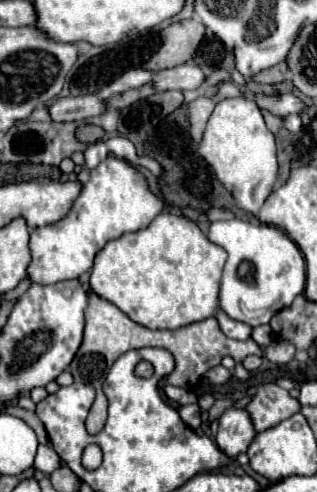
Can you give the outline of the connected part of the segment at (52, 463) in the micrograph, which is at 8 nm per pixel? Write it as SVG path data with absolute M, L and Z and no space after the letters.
M39 444L37 448L37 456L35 456L35 470L41 470L45 474L51 474L59 468L59 456L57 452L51 448L51 446L45 446L45 444Z

